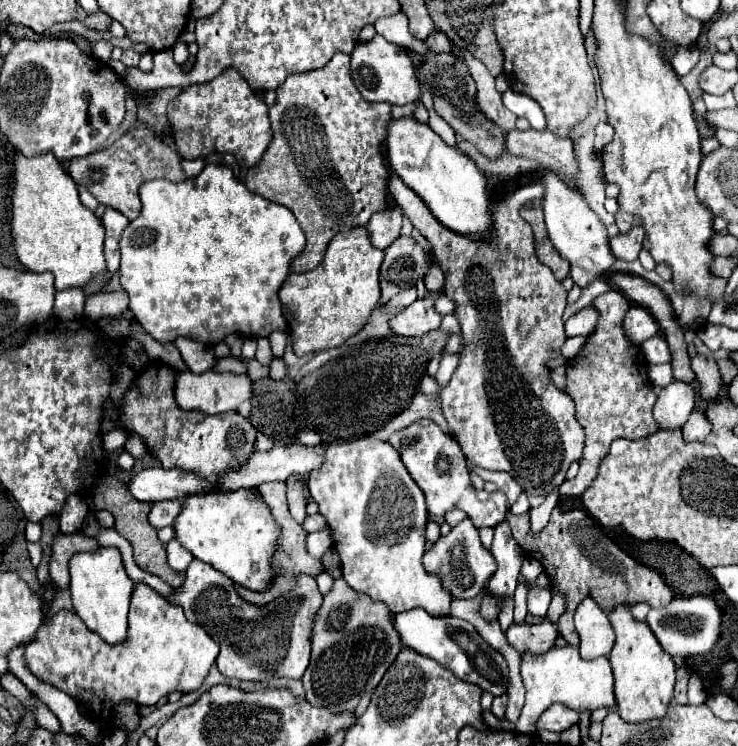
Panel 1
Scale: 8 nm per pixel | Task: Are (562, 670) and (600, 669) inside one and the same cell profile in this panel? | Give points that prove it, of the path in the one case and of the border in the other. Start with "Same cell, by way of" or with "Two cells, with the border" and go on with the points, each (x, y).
Same cell, by way of (581, 670)

